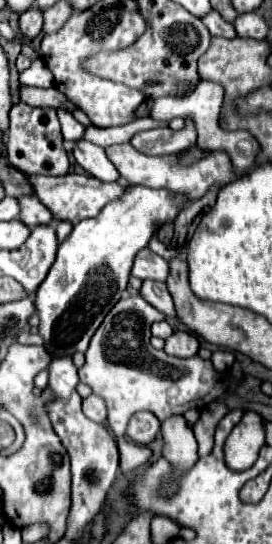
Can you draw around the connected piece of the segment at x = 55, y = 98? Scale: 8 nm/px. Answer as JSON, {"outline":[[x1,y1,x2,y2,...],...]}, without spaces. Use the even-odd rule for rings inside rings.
{"outline":[[21,85,19,89,19,97,23,103,27,105,33,105,33,107,65,107,67,111,73,111,77,109,69,99,61,97,61,93,57,93,55,87,49,87,49,89,39,89,39,87,27,87,27,85]]}

